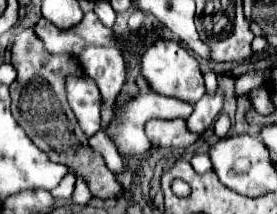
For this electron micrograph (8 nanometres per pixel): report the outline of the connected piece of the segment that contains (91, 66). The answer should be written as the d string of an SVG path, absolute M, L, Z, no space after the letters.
M84 47L80 57L80 65L84 71L96 81L100 93L102 93L102 125L108 125L112 119L112 103L116 101L116 95L120 93L120 87L126 79L126 67L120 51L116 47Z

